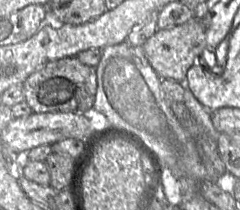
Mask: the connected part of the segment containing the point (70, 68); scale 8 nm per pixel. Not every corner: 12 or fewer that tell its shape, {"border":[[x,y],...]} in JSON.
{"border":[[76,56],[22,85],[33,112],[90,113],[96,68]]}

